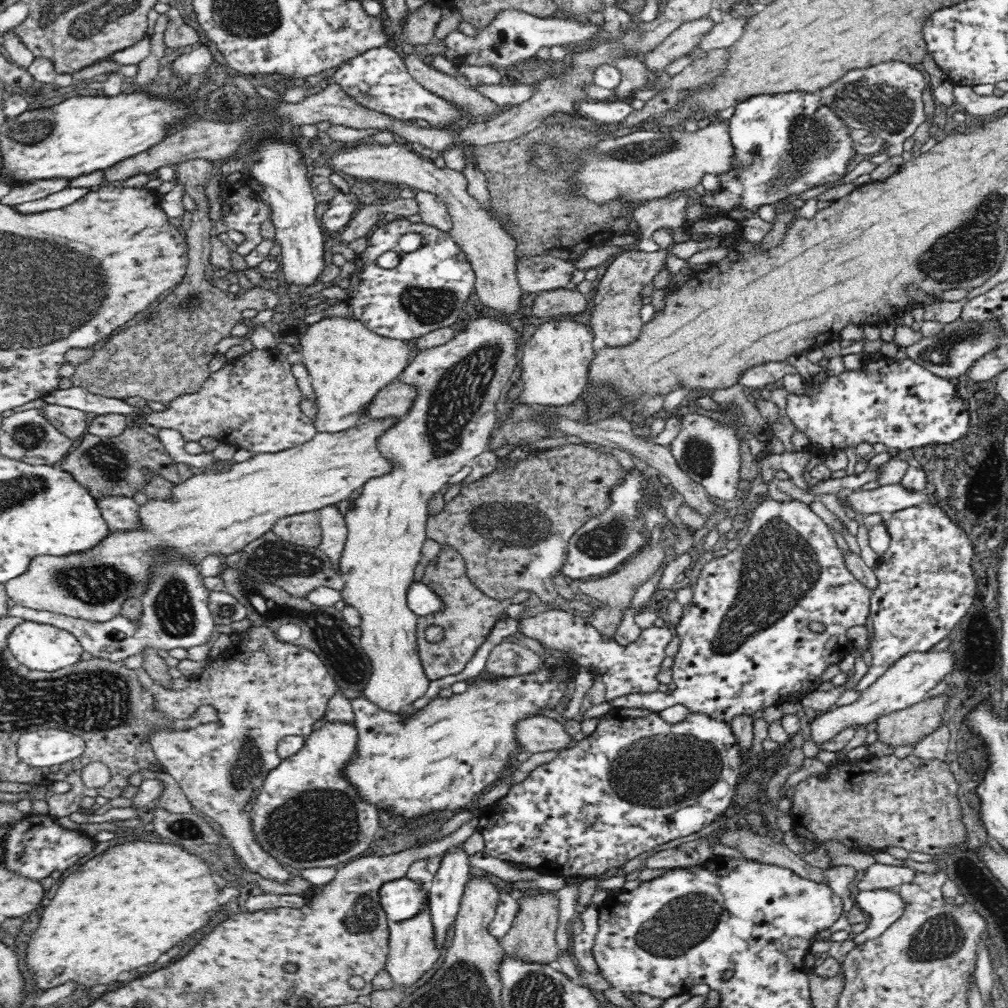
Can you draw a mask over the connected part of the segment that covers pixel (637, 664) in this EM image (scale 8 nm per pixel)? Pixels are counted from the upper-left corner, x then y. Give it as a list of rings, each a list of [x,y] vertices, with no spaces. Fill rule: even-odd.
[[[548,609],[519,621],[517,632],[534,640],[546,648],[566,653],[570,663],[596,669],[597,678],[606,688],[606,701],[634,692],[654,692],[658,690],[656,675],[660,672],[661,664],[666,658],[664,648],[670,644],[672,634],[665,627],[656,625],[642,628],[638,638],[627,645],[620,645],[613,636],[600,634],[596,627],[586,618],[560,611]]]

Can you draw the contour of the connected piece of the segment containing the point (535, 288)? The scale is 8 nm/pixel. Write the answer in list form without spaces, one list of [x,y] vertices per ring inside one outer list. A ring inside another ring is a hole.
[[[542,255],[517,256],[515,266],[516,279],[525,294],[571,287],[570,276],[577,269],[569,261]]]

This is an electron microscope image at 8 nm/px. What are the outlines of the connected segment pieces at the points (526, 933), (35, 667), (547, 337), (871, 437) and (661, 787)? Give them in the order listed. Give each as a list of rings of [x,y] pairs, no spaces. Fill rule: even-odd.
[[[528,889],[516,897],[518,912],[514,916],[511,929],[501,939],[504,952],[514,958],[549,964],[558,956],[556,931],[559,925],[559,898],[556,890]]]
[[[24,620],[8,635],[7,645],[15,660],[34,672],[55,672],[72,666],[80,661],[83,652],[82,645],[70,632]]]
[[[550,320],[536,328],[531,338],[522,342],[522,382],[521,399],[526,404],[538,404],[543,406],[566,406],[572,404],[580,394],[586,390],[588,384],[588,368],[594,358],[594,332],[589,326],[585,326],[574,320]]]
[[[879,352],[870,354],[860,370],[845,370],[839,376],[827,376],[820,385],[810,386],[808,396],[789,393],[785,414],[798,430],[808,436],[810,451],[826,456],[860,442],[882,442],[904,452],[928,444],[950,444],[966,434],[970,420],[953,381],[926,371],[908,358],[898,365],[893,359],[884,359]]]
[[[611,708],[606,714],[598,717],[598,727],[594,732],[570,748],[561,749],[556,758],[535,768],[522,782],[512,785],[508,794],[496,803],[488,805],[478,812],[478,833],[484,841],[485,851],[494,858],[509,861],[538,872],[538,874],[554,874],[554,876],[594,876],[602,875],[610,868],[624,865],[628,860],[640,856],[642,852],[650,852],[652,848],[666,844],[674,838],[688,836],[712,824],[732,804],[736,784],[746,766],[746,752],[738,744],[731,725],[725,720],[708,716],[703,712],[688,712],[684,720],[677,724],[666,722],[655,710],[636,708]]]

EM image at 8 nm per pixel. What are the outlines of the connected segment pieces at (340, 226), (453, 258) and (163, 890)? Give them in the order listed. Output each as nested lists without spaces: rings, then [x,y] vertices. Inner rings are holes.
[[[352,191],[336,194],[328,204],[328,209],[324,212],[320,222],[324,231],[331,237],[348,226],[350,220],[358,212],[358,207],[356,196]]]
[[[404,218],[374,228],[368,235],[368,247],[356,254],[353,262],[356,268],[348,278],[344,301],[352,306],[354,317],[361,324],[391,339],[408,342],[440,328],[454,327],[475,285],[475,272],[449,232],[422,222],[413,224]],[[407,233],[422,234],[420,250],[400,255],[396,268],[380,268],[378,258],[385,252],[396,251],[398,238]]]
[[[134,840],[126,843],[114,845],[105,850],[102,854],[96,855],[92,859],[86,861],[75,872],[68,872],[62,881],[61,886],[56,890],[56,894],[50,901],[50,904],[45,908],[41,923],[38,928],[31,935],[30,945],[26,954],[26,966],[32,974],[32,978],[36,980],[38,988],[54,988],[54,986],[60,986],[68,980],[74,980],[78,984],[86,984],[86,986],[94,986],[94,984],[110,984],[114,980],[118,980],[118,974],[120,972],[128,972],[128,970],[134,970],[138,966],[144,966],[144,964],[150,964],[150,962],[156,962],[160,954],[168,952],[170,948],[174,948],[178,942],[186,940],[190,934],[194,934],[197,930],[201,930],[210,921],[222,904],[218,903],[218,896],[222,891],[222,888],[214,881],[212,871],[215,868],[212,864],[204,861],[202,857],[186,849],[178,844],[172,842],[165,842],[164,840],[158,840],[156,842]]]

